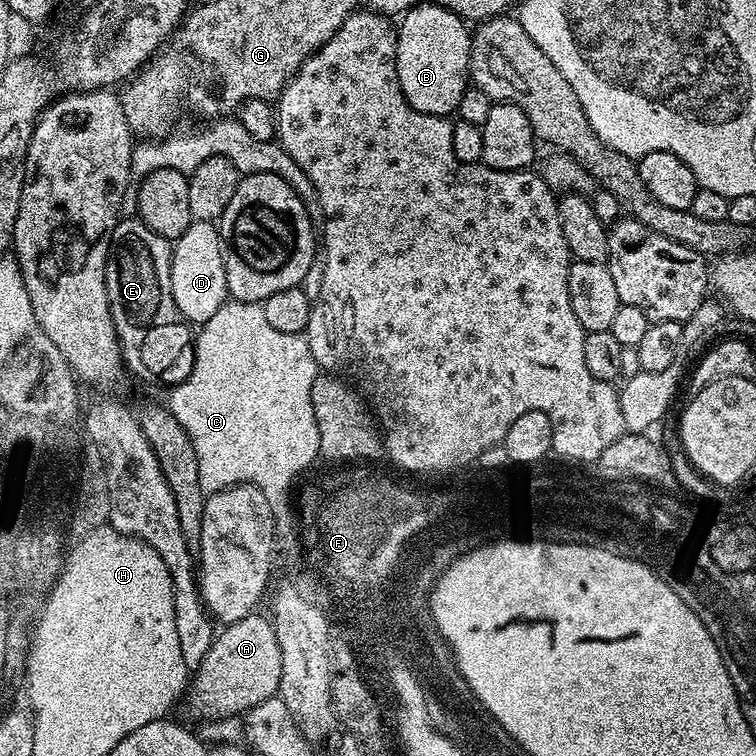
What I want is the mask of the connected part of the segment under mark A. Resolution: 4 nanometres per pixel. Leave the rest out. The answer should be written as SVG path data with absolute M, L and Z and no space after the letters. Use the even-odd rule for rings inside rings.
M260 615L247 616L215 633L210 650L206 650L206 658L202 658L186 689L188 708L194 715L204 716L200 718L205 721L236 718L259 709L279 693L282 650L271 619Z

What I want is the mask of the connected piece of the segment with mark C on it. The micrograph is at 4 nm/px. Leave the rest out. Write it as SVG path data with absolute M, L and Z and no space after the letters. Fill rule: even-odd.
M226 302L195 333L192 367L184 380L166 399L166 407L186 430L194 446L198 482L205 494L220 492L236 484L253 484L266 490L275 505L280 527L290 526L284 491L289 480L308 461L320 456L318 422L314 422L312 387L318 375L318 365L310 354L307 335L282 334L266 322L263 303L233 306Z

